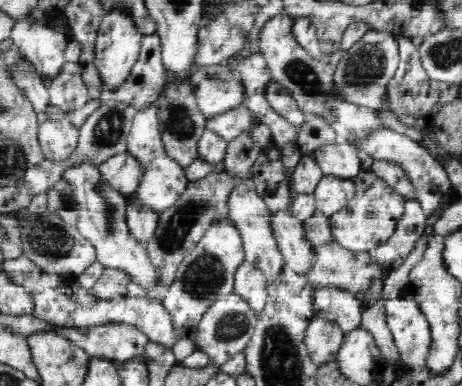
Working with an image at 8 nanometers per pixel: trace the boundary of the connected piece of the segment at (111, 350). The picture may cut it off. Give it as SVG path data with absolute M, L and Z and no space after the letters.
M111 324L86 334L81 332L60 332L63 337L82 346L88 356L101 355L117 364L142 355L149 337L138 327L130 324Z

